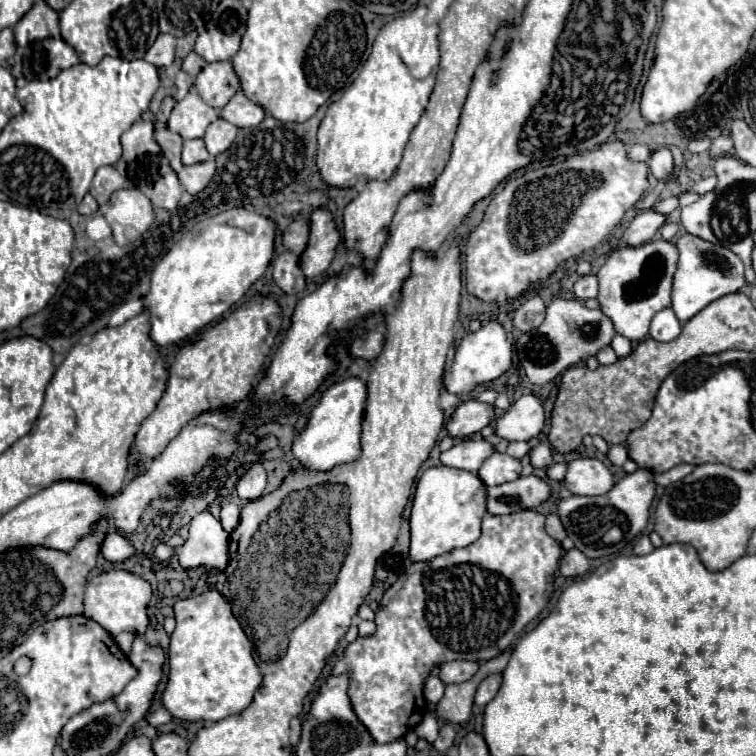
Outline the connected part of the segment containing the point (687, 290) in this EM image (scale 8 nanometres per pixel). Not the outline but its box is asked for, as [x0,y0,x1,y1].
[671,235,745,323]

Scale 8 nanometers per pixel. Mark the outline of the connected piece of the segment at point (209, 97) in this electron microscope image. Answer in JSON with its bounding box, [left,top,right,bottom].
[195,61,241,109]

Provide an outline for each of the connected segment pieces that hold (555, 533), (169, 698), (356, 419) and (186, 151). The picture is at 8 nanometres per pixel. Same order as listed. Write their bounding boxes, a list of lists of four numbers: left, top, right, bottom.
[[545,513,567,541],[161,589,263,721],[291,377,367,471],[183,139,209,165]]

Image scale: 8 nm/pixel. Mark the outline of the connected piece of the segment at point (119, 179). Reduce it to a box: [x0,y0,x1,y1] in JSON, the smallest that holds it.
[89,167,125,205]

